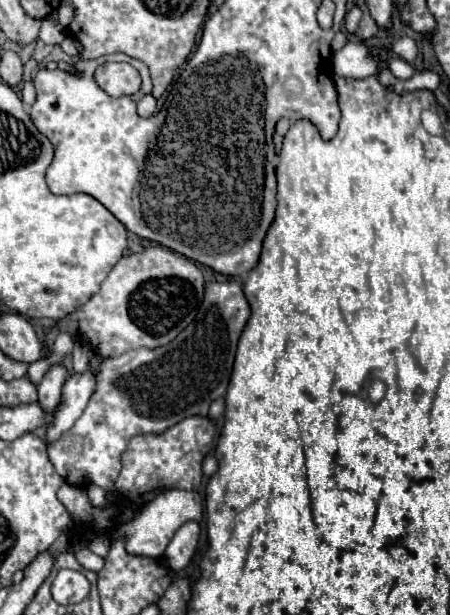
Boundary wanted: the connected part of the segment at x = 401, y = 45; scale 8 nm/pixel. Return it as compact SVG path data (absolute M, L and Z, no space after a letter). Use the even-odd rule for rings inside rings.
M403 37L392 44L392 51L406 61L412 62L417 57L417 46L410 37Z

